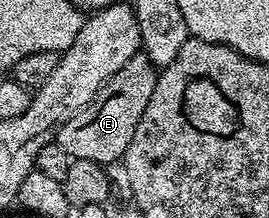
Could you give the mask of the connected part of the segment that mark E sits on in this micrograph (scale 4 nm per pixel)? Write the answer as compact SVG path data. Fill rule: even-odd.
M139 53L112 75L95 93L95 97L71 121L67 121L55 132L55 142L67 153L70 159L86 159L102 165L110 165L122 158L131 145L131 137L135 137L135 129L139 129L139 121L143 117L143 109L147 109L147 101L151 101L151 93L155 93L155 85L159 69L149 56Z

